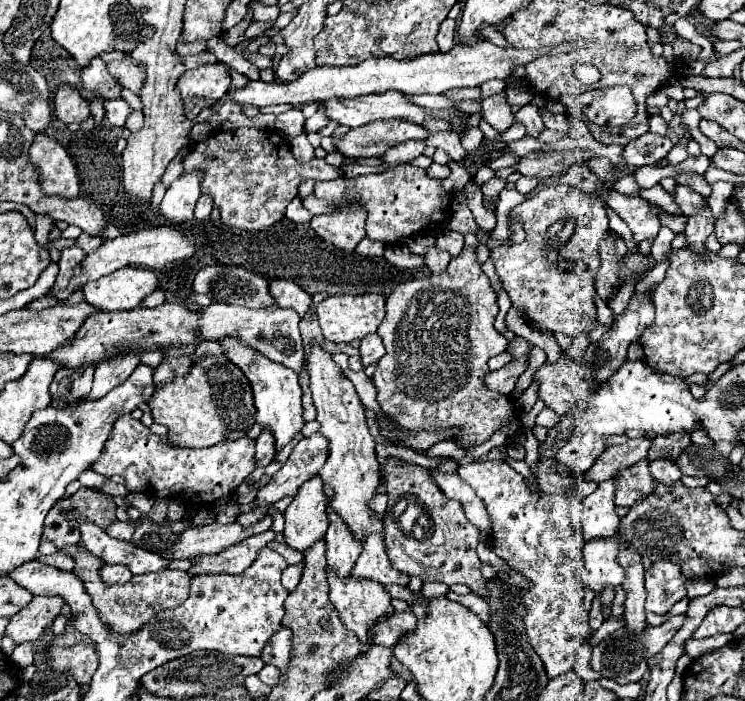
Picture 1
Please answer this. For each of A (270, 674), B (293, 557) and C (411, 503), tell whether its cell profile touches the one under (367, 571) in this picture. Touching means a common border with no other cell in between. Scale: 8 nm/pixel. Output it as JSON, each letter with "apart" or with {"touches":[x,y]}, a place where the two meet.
{"A":"apart","B":"apart","C":{"touches":[390,559]}}

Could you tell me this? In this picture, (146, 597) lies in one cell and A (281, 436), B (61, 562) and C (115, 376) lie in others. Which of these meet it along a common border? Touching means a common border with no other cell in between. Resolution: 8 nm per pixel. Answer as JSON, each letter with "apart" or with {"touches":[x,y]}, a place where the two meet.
{"A":"apart","B":{"touches":[69,557]},"C":"apart"}

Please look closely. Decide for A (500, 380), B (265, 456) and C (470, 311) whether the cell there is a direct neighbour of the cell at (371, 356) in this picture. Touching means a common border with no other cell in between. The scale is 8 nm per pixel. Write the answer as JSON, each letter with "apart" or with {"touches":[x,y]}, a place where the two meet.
{"A":"apart","B":"apart","C":{"touches":[383,346]}}

